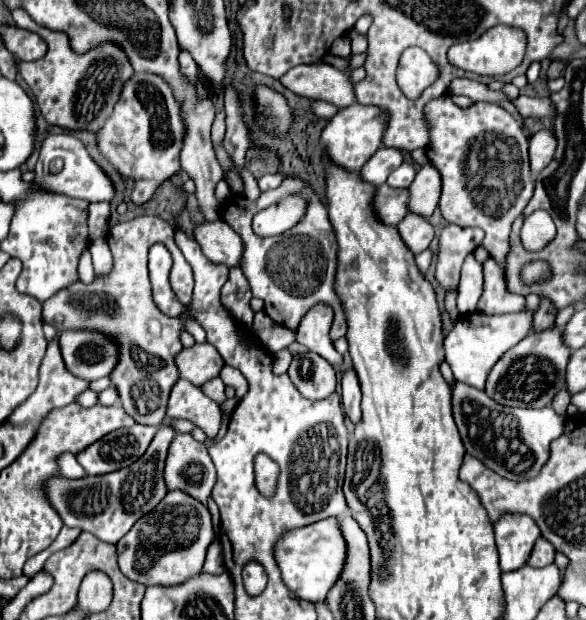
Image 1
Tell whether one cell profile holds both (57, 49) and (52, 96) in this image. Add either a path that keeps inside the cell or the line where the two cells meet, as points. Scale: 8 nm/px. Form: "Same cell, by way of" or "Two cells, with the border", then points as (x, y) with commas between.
Same cell, by way of (53, 92)

